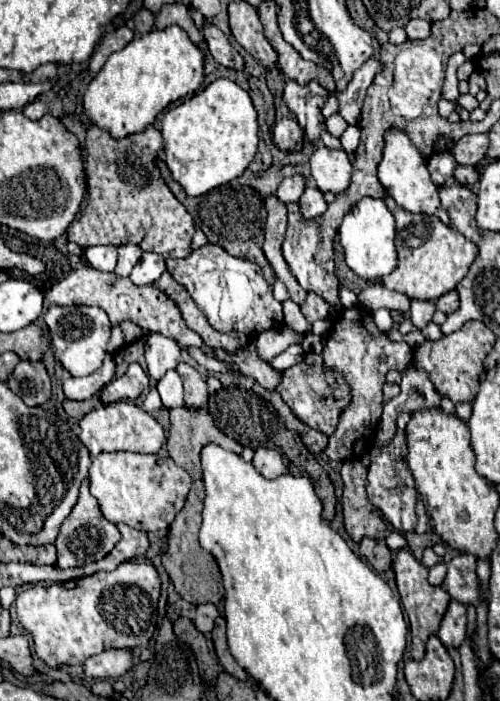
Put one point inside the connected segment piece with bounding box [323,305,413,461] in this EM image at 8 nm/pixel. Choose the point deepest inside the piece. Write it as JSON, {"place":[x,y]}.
{"place":[355,346]}

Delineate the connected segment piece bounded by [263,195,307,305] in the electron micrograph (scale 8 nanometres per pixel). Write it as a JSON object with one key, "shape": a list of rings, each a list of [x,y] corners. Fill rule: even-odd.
{"shape":[[[269,195],[265,199],[265,207],[267,207],[267,223],[265,223],[263,253],[267,255],[267,261],[271,263],[277,279],[283,281],[285,287],[289,289],[289,297],[297,305],[301,305],[307,297],[307,291],[299,287],[297,279],[291,275],[291,271],[287,271],[287,261],[283,259],[283,253],[281,253],[283,235],[287,231],[287,207],[275,195]]]}

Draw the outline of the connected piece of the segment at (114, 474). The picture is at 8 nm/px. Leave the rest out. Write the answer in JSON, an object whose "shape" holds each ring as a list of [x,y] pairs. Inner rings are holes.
{"shape":[[[99,453],[89,467],[91,495],[99,501],[101,513],[111,523],[125,523],[145,533],[169,529],[175,515],[183,509],[191,477],[173,463],[171,457],[139,453]]]}

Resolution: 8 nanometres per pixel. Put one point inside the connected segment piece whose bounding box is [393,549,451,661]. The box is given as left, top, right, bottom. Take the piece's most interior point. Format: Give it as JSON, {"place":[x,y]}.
{"place":[424,604]}

